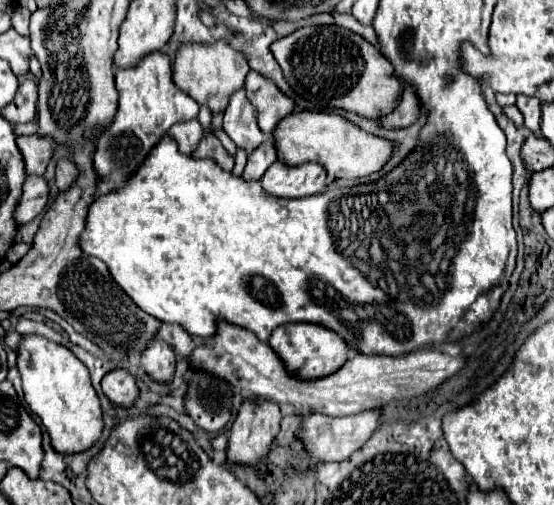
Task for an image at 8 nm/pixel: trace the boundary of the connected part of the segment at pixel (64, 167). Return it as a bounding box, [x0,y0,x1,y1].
[56,158,78,190]

